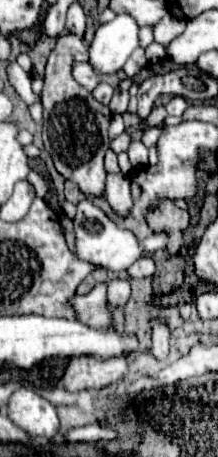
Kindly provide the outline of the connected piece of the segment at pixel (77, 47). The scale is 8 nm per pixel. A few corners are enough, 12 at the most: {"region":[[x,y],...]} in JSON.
{"region":[[61,35],[43,85],[43,143],[55,169],[103,197],[109,107],[73,75],[87,61]]}

